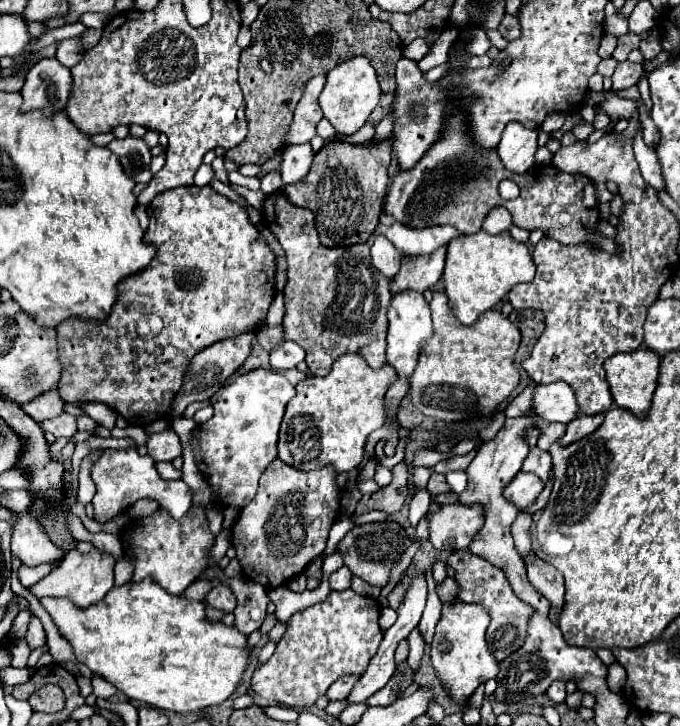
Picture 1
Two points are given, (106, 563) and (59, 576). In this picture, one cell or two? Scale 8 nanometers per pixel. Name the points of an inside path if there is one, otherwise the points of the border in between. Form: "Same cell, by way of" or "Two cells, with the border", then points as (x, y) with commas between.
Same cell, by way of (96, 565), (88, 563), (70, 574)

